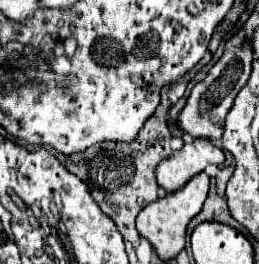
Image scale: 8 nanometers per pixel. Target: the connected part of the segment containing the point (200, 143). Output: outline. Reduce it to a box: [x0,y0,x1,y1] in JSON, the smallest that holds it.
[157,138,225,192]

